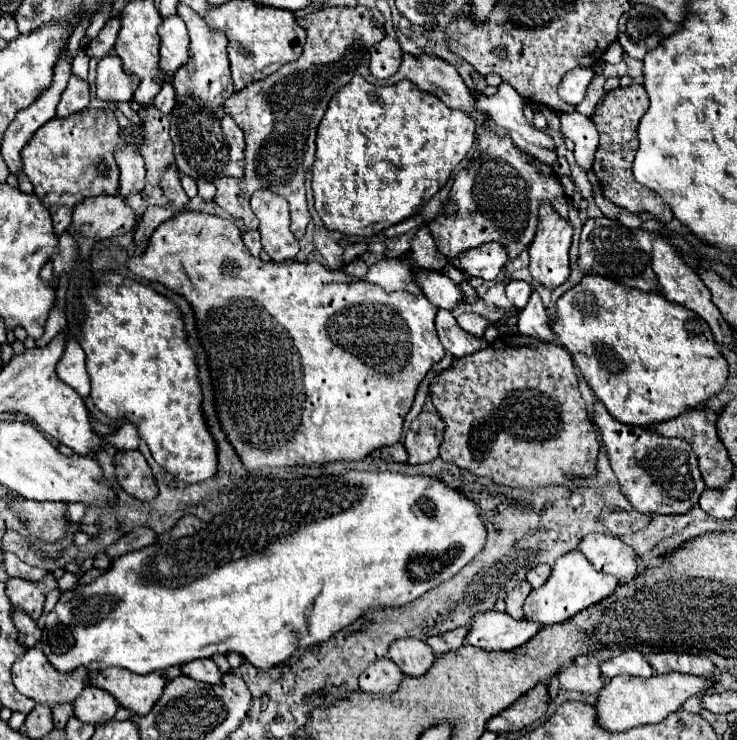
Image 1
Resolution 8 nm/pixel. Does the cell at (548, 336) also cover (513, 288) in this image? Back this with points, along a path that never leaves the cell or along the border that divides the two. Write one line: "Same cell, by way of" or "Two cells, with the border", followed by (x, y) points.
Two cells, with the border (516, 312), (522, 311), (526, 307), (526, 304), (528, 303), (528, 300), (530, 299), (533, 290)

